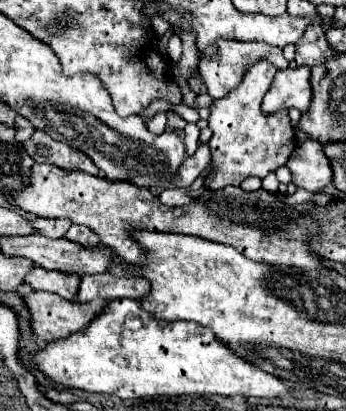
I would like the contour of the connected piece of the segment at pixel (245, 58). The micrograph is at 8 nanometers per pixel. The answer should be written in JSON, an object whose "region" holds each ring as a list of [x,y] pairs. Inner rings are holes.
{"region":[[[219,40],[217,42],[219,46],[219,52],[213,56],[213,58],[201,58],[199,60],[199,72],[207,84],[207,92],[213,96],[213,98],[223,98],[227,96],[231,90],[235,90],[239,84],[241,84],[241,76],[245,76],[245,70],[249,66],[253,66],[253,62],[259,62],[259,60],[267,60],[271,62],[277,70],[285,70],[289,66],[289,62],[285,60],[281,48],[277,46],[269,46],[269,44],[263,44],[263,42],[235,42],[235,40]]]}

